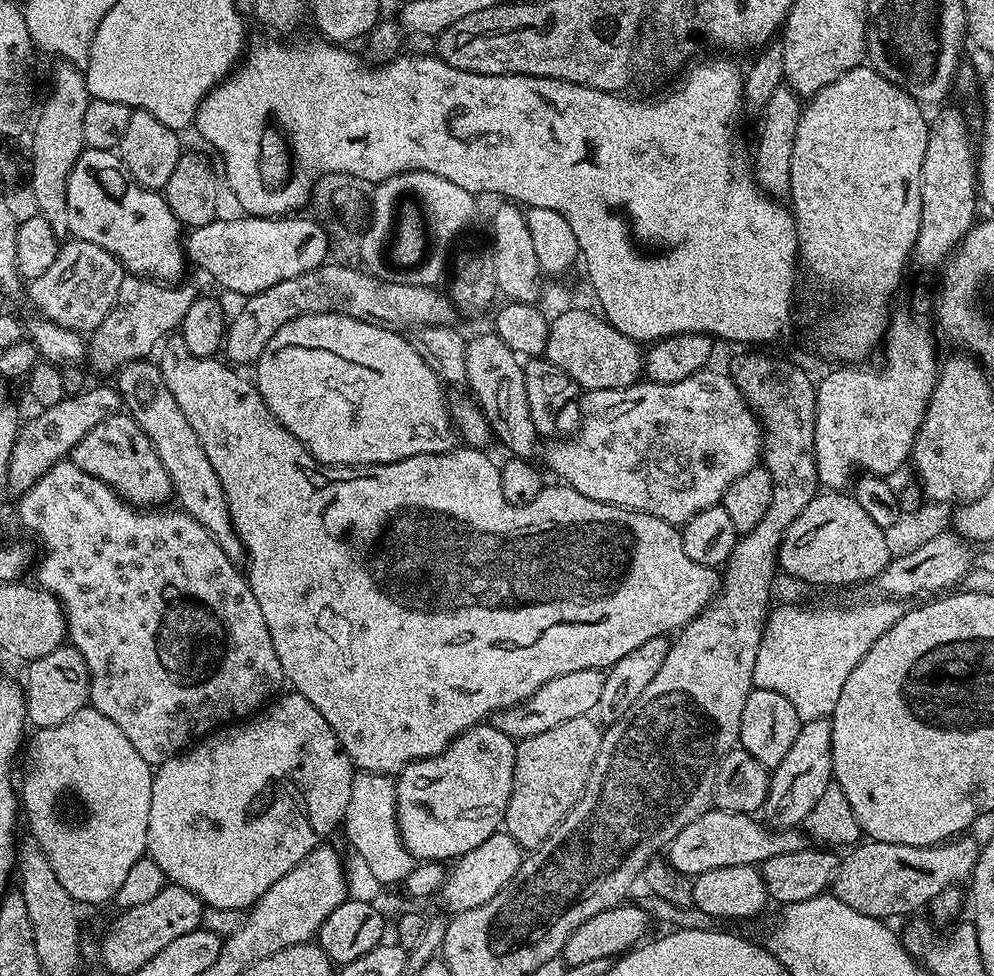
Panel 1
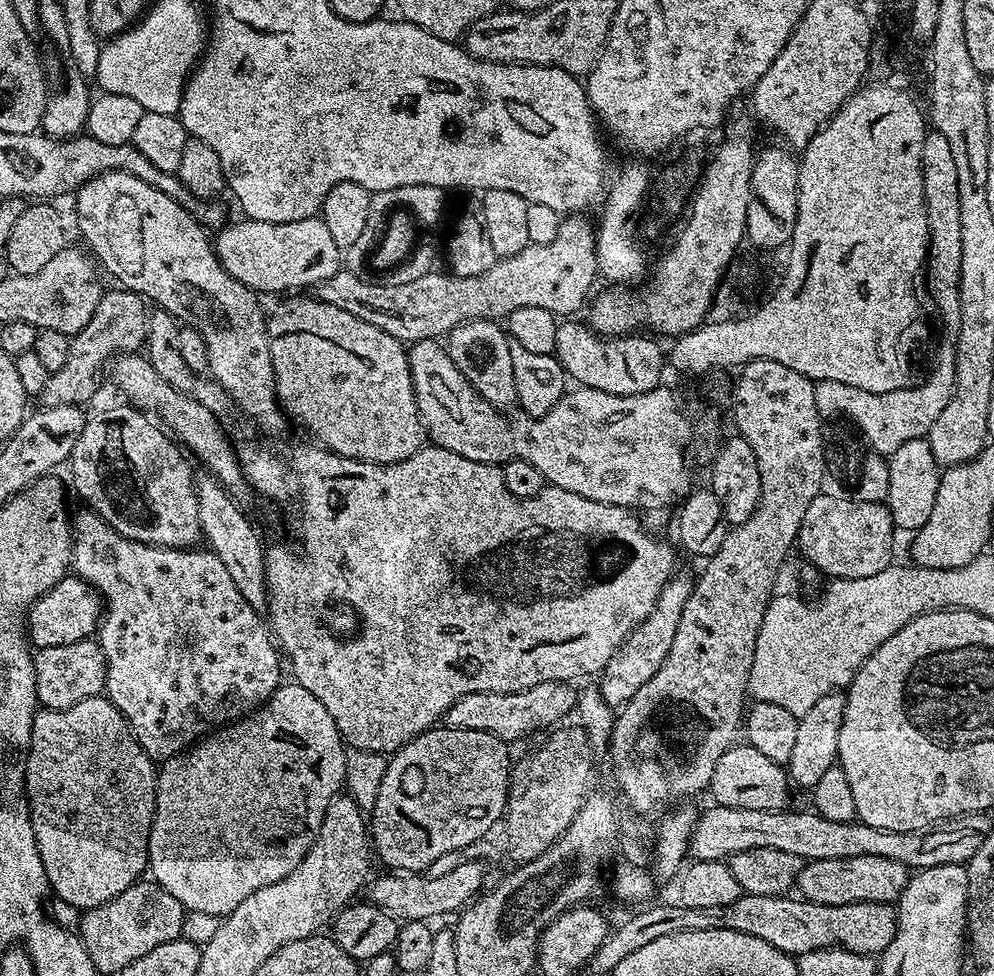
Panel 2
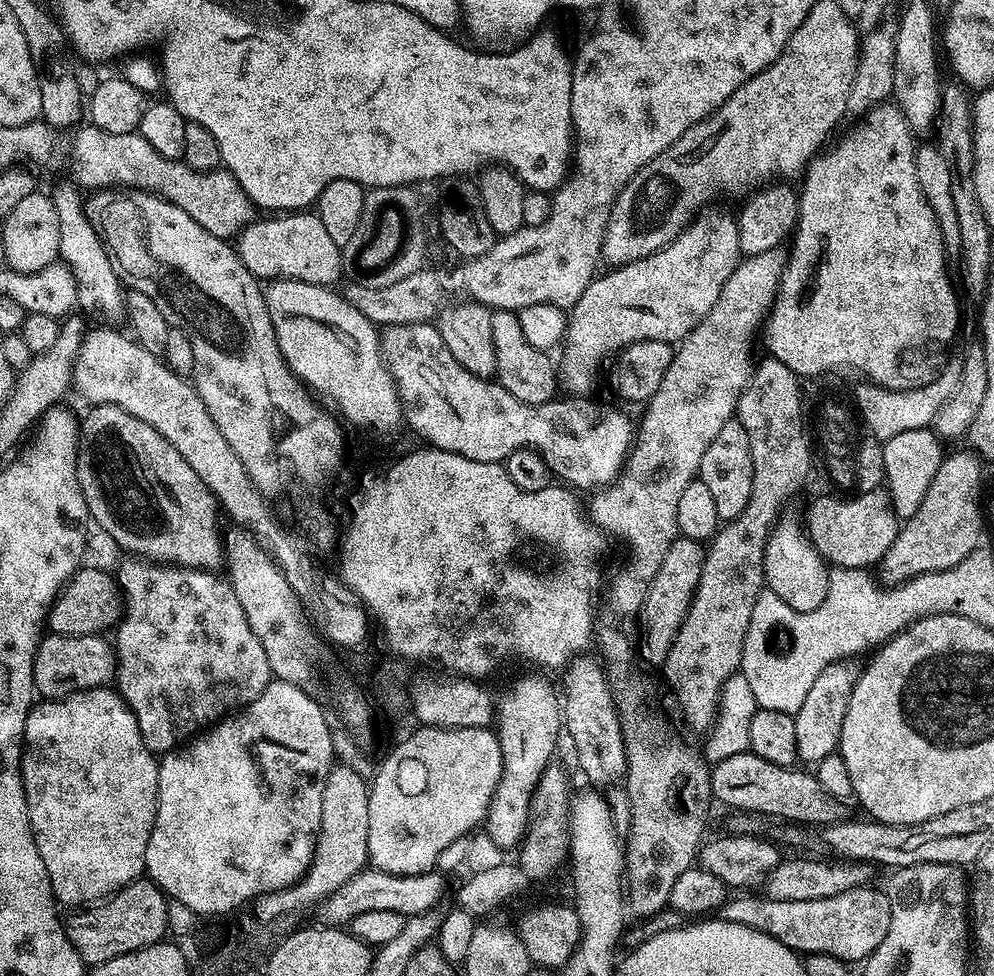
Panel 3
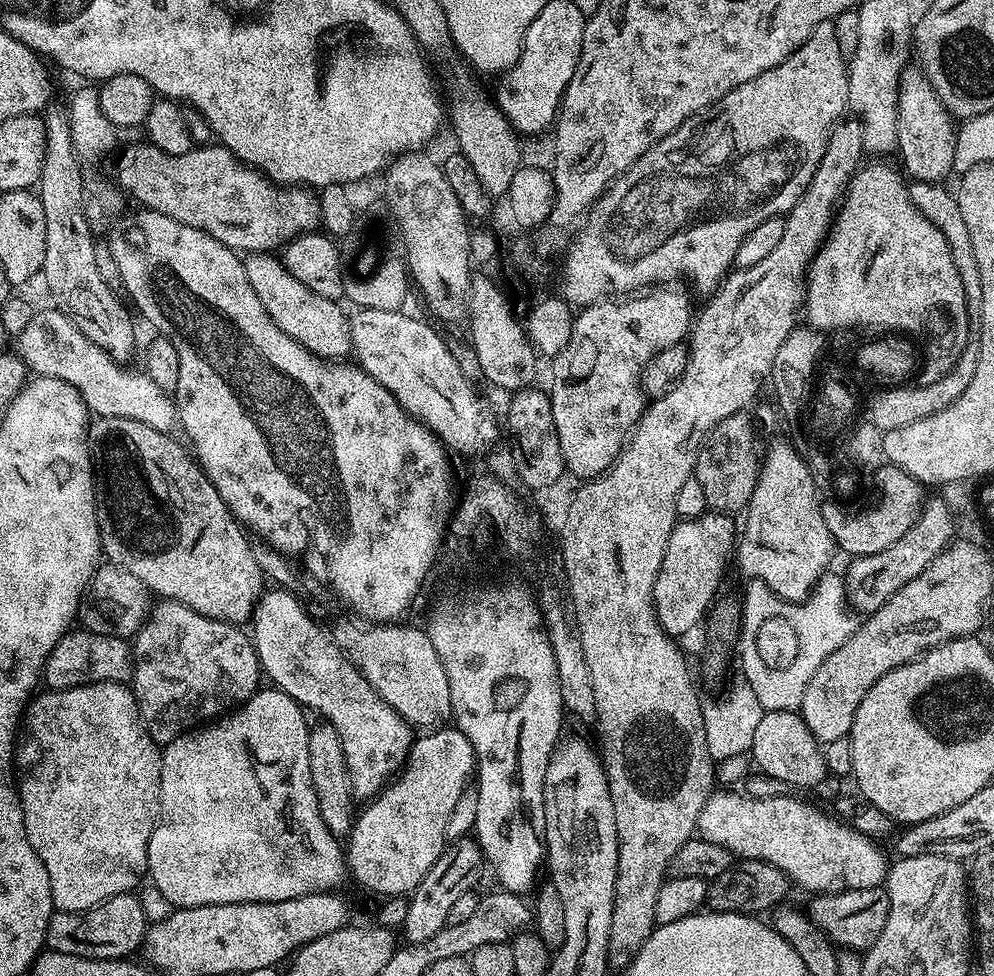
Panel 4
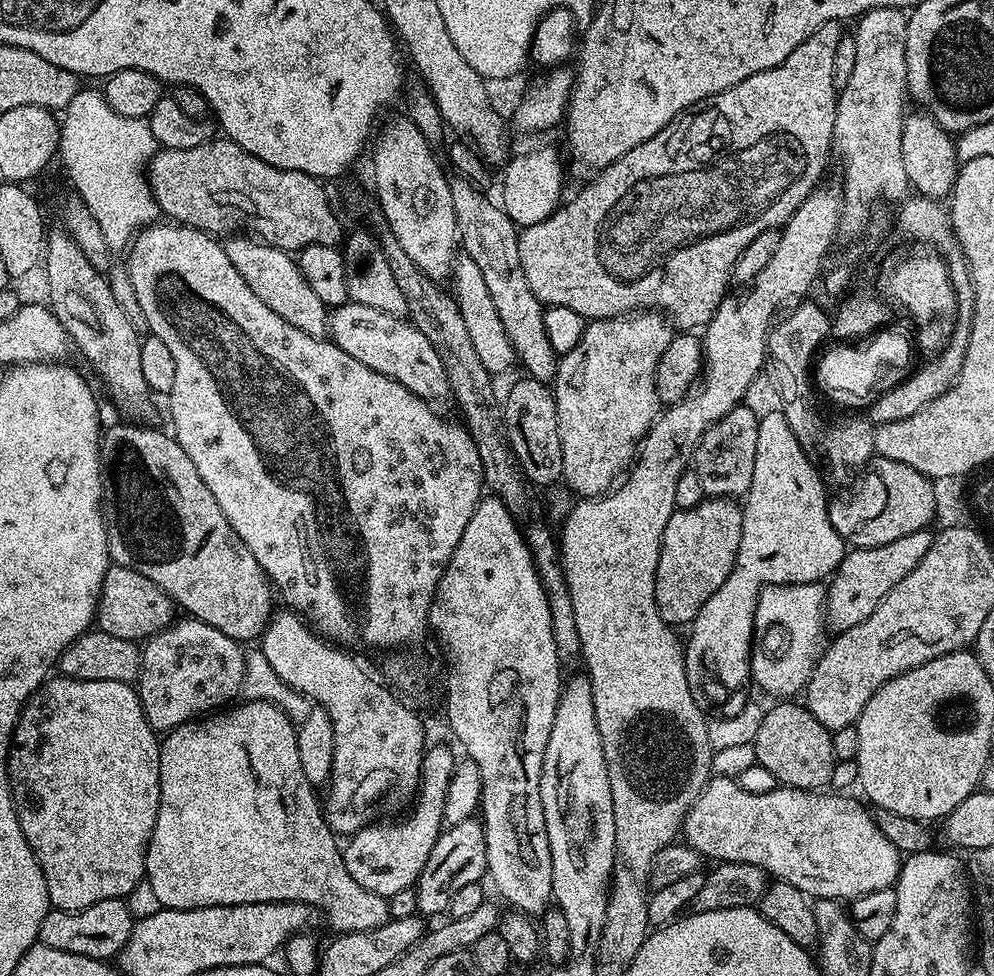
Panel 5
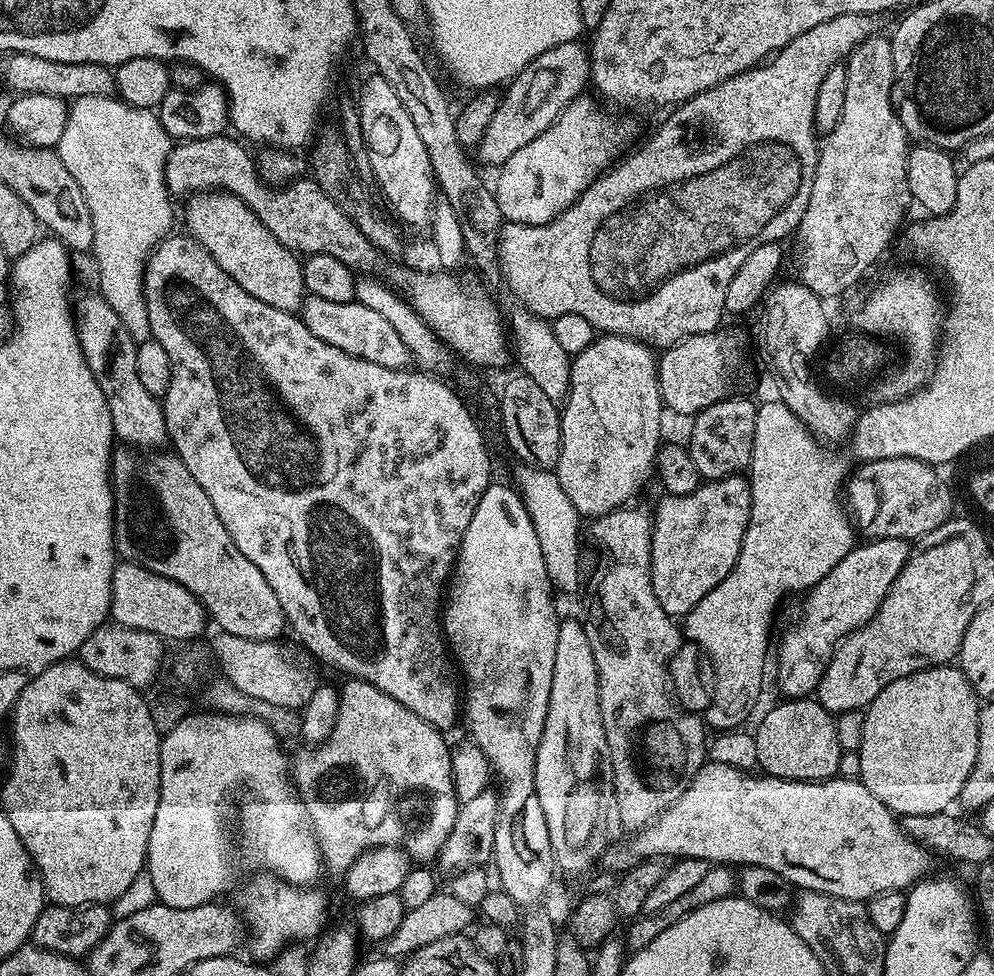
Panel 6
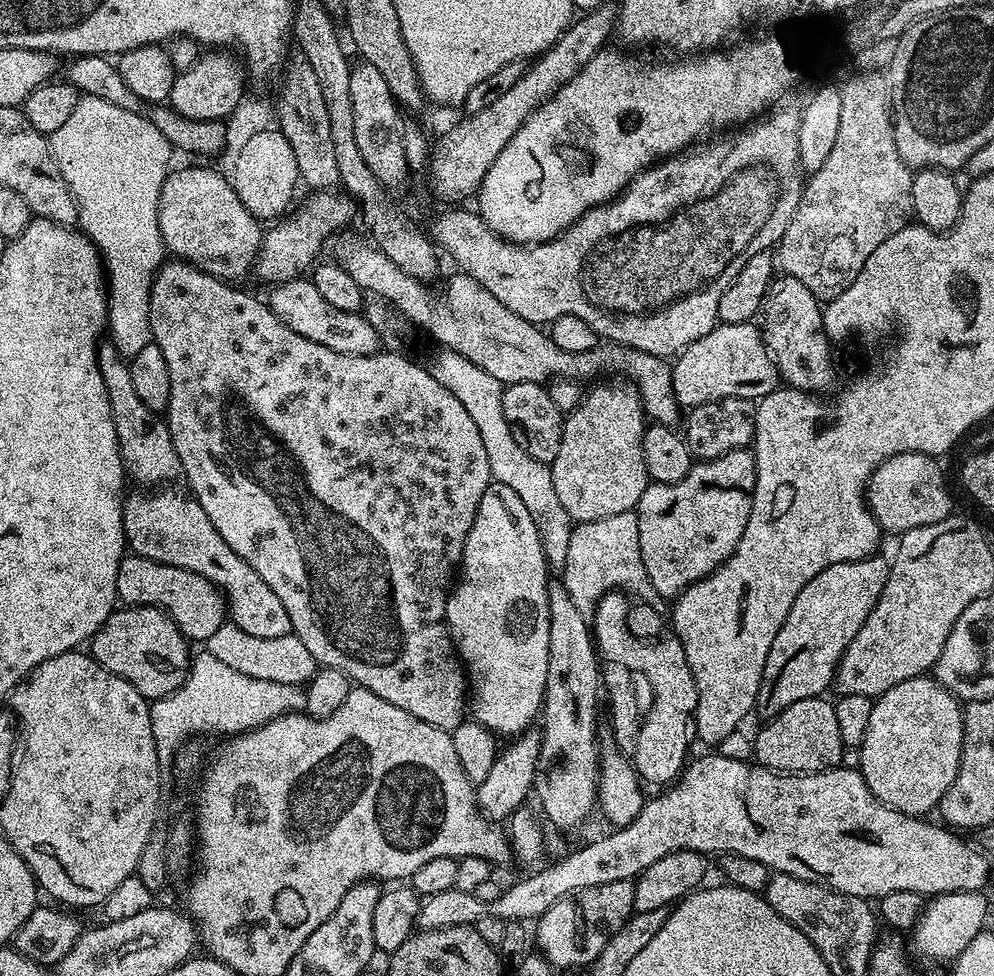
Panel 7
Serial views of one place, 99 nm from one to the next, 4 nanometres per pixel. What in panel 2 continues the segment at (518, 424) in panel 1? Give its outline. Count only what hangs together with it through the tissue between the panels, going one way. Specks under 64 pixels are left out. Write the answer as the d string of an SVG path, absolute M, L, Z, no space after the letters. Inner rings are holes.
M468 320L452 329L446 337L448 357L470 382L470 386L495 408L508 410L516 404L514 366L510 363L510 337L495 320Z

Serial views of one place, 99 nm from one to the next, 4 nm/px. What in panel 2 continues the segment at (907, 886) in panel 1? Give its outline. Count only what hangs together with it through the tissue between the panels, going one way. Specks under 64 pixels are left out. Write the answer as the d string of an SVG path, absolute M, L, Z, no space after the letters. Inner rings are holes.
M863 856L862 858L826 858L810 860L798 874L795 891L799 899L822 906L850 906L854 902L880 902L895 905L908 885L910 870L894 858Z

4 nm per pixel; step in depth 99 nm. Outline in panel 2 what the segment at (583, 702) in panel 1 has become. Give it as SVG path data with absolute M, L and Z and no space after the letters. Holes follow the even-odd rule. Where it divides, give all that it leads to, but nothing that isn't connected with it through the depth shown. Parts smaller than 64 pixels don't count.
M563 680L542 682L538 686L530 686L530 690L510 694L493 692L466 694L466 698L460 698L458 702L454 702L454 706L450 706L442 724L443 727L458 730L482 730L486 734L494 734L505 742L513 742L512 740L532 736L535 732L543 733L559 725L563 721L560 720L563 716L571 717L576 707L577 695L577 689ZM543 728L548 729L543 730Z

